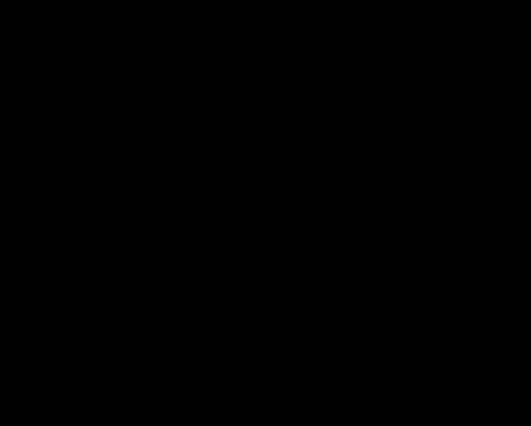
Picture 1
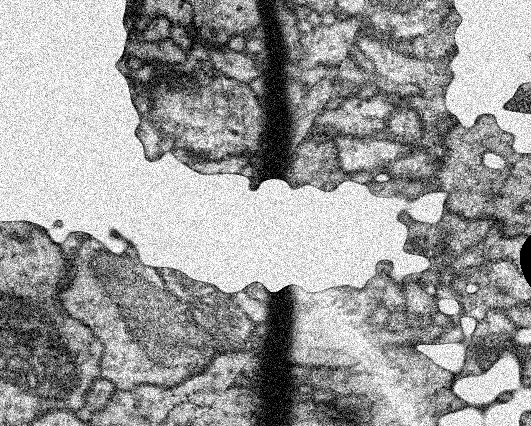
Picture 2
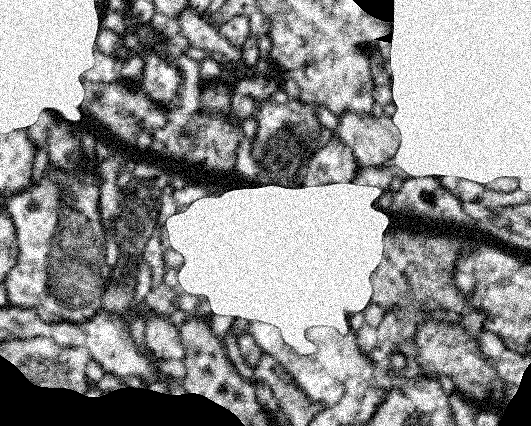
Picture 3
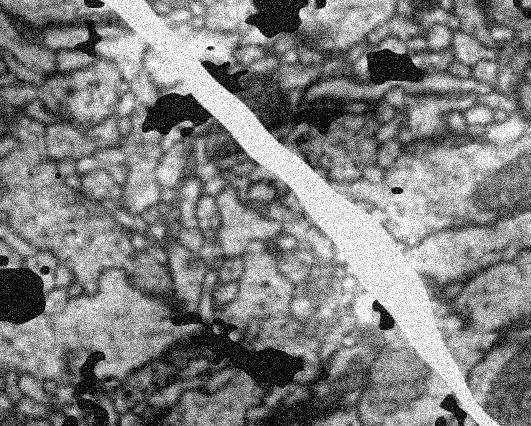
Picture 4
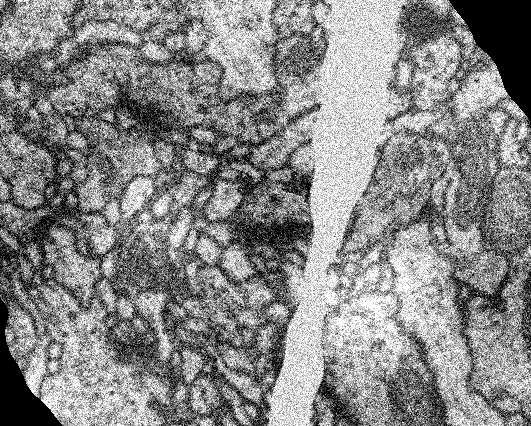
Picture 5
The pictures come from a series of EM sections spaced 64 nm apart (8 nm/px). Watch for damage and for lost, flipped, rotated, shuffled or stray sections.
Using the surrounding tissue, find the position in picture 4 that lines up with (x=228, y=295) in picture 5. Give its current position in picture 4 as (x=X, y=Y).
(x=333, y=154)

